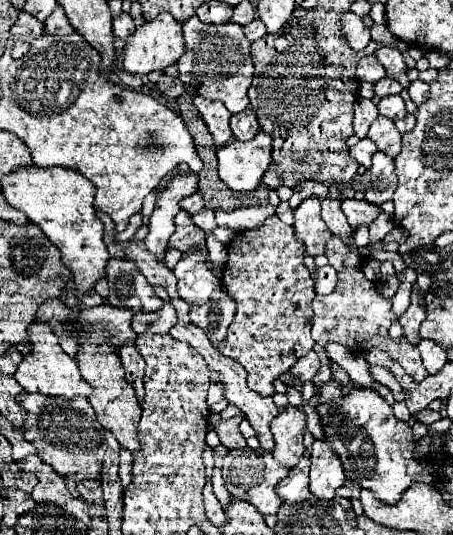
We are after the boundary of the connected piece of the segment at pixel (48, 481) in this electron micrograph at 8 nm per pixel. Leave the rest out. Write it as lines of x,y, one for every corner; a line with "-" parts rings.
38,455
22,457
16,463
22,471
28,471
28,473
36,475
38,485
32,491
32,499
36,503
56,503
56,505
66,507
68,501
72,501
72,495
66,489
62,477
58,473
54,473
54,469
50,465
46,465

